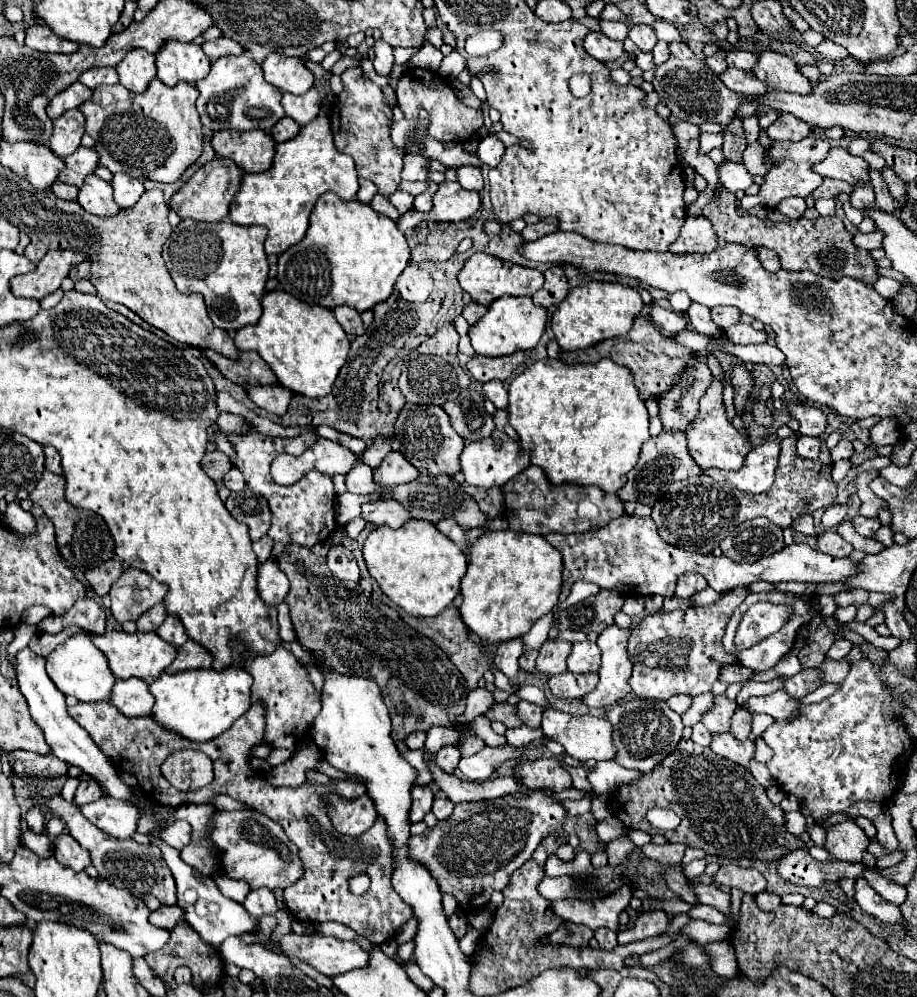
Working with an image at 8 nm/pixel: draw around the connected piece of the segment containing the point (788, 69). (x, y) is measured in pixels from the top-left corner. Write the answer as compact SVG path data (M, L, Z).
M761 51L757 55L753 73L759 81L767 83L773 91L789 91L789 93L801 93L801 95L811 93L809 79L801 75L799 65L787 55Z

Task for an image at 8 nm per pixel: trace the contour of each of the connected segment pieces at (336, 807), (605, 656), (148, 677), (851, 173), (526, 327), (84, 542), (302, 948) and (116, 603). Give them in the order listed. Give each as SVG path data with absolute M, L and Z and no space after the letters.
M329 795L329 817L337 831L343 835L359 837L365 833L377 819L377 811L369 795L361 795L355 801L341 799L337 795Z
M615 625L607 627L599 639L597 647L601 649L601 667L597 687L581 697L581 703L587 707L611 707L617 705L623 697L631 693L631 661L627 657L627 639L631 629L619 629Z
M109 631L103 635L95 635L93 643L97 649L107 657L109 669L115 677L119 679L129 679L129 677L139 677L145 683L153 683L157 675L161 675L169 663L175 659L177 649L169 643L165 643L157 633L123 633L123 631Z
M833 147L825 161L815 165L815 173L831 179L841 179L851 185L871 185L869 163L861 157L849 155L849 151L843 147Z
M501 297L493 301L487 309L487 313L481 317L477 325L469 329L471 345L475 353L485 355L485 357L503 357L511 355L515 351L527 351L533 349L541 335L545 333L547 325L547 309L541 305L535 305L531 297Z
M45 471L43 477L39 479L35 491L29 495L29 499L33 503L41 505L45 515L53 521L57 547L59 547L59 553L65 559L65 563L83 573L83 571L93 569L93 567L97 567L97 565L101 565L101 563L105 563L107 559L113 557L113 549L115 549L113 547L113 537L111 537L105 521L97 513L73 507L71 503L67 503L63 491L65 491L63 475L53 475L51 471Z
M289 933L279 941L279 947L329 977L369 965L369 953L363 951L357 941L339 941L327 935Z
M127 569L113 583L111 597L111 615L119 621L137 621L143 611L149 611L153 605L161 603L167 593L167 587L139 569Z

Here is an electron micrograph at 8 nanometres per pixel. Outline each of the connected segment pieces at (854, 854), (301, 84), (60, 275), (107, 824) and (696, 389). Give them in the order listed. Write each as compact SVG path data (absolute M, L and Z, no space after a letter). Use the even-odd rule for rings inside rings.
M846 819L825 827L827 841L825 849L841 861L851 861L857 863L861 861L865 849L869 845L869 839L864 831L855 823L853 819Z
M269 53L261 63L265 81L283 93L301 95L313 87L311 71L297 57L283 57L279 53Z
M49 251L37 265L35 271L17 275L11 279L11 291L17 297L29 297L41 301L45 295L57 291L61 281L69 275L71 267L85 259L83 253L77 251Z
M103 797L95 803L81 805L81 813L95 827L115 839L129 839L135 833L139 821L139 811L133 805L113 797Z
M705 357L697 359L695 367L689 367L681 381L659 399L659 417L663 431L685 431L697 417L701 395L709 389L711 371Z

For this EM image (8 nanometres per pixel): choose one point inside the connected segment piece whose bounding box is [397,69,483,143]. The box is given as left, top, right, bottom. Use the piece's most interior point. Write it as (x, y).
(418, 89)

